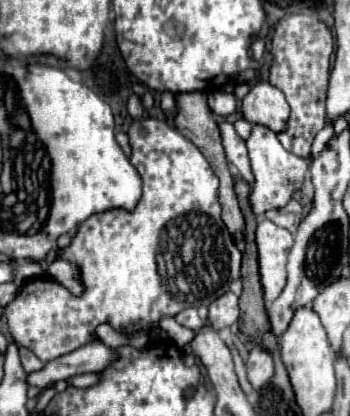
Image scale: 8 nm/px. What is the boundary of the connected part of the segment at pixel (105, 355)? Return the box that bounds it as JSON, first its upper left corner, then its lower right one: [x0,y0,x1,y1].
[29,341,117,389]

